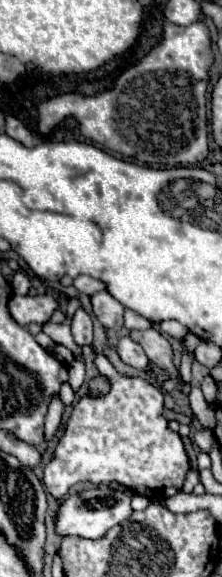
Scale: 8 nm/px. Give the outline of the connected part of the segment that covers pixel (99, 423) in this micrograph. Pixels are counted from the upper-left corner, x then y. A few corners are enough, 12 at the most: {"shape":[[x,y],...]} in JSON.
{"shape":[[96,365],[110,393],[74,405],[46,491],[116,481],[176,495],[190,463],[162,393]]}

